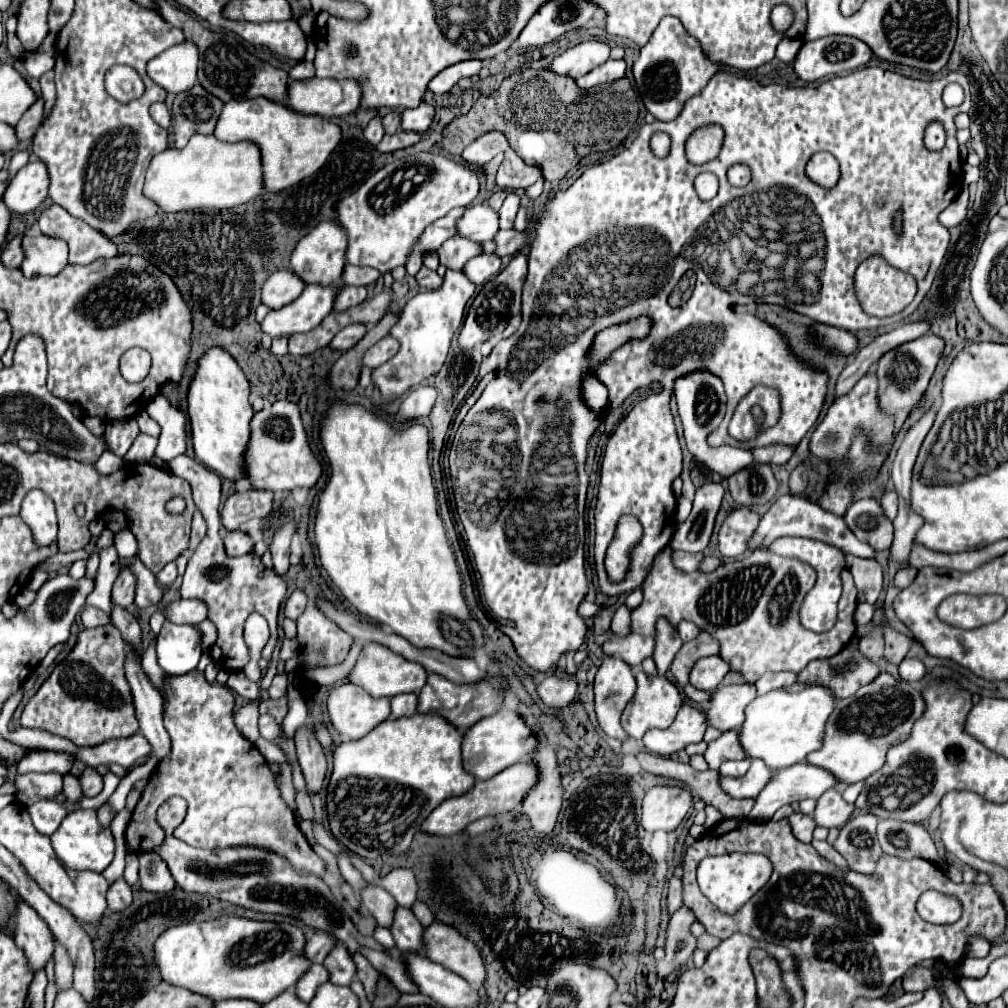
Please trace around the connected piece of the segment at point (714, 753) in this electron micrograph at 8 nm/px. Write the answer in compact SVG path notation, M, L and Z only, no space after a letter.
M740 730L724 732L718 740L712 740L708 744L708 750L706 750L704 758L710 764L710 768L714 768L714 770L718 770L720 764L726 762L726 760L744 760L744 758L748 758L748 754L744 752L744 748L740 744Z

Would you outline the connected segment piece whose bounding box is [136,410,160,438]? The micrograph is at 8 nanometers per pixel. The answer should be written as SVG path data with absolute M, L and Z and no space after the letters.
M142 410L138 416L136 416L136 422L138 422L138 426L140 426L140 430L142 432L146 432L146 434L150 434L150 436L158 436L160 434L160 428L156 426L156 422L148 416L148 412L146 410Z

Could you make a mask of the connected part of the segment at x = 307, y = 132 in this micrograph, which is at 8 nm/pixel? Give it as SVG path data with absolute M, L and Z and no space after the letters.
M258 96L250 100L226 102L214 136L224 142L256 142L260 146L264 162L264 188L278 192L294 186L306 176L312 176L320 166L324 166L328 156L342 140L342 128L318 114L302 114L290 110L286 104L276 104L274 100Z

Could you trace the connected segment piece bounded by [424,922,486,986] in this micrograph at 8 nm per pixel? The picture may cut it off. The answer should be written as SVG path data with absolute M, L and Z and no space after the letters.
M442 922L430 924L424 930L424 942L428 942L430 960L442 964L474 986L482 986L486 982L486 966L476 944L452 926Z

